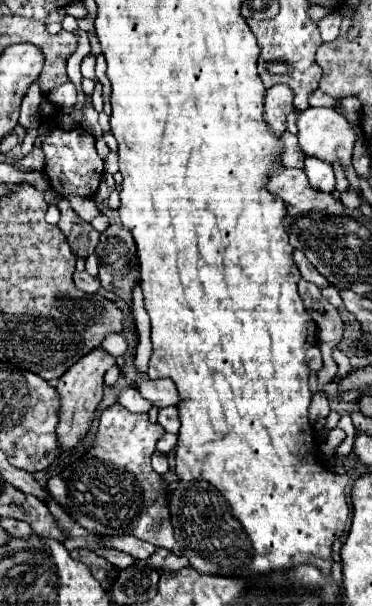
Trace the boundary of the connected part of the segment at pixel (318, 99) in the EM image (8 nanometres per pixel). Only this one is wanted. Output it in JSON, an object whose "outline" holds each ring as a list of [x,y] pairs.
{"outline":[[[322,90],[312,92],[312,94],[308,96],[308,102],[310,102],[310,106],[332,106],[332,104],[334,104],[334,100],[332,100],[328,94],[324,94]]]}

